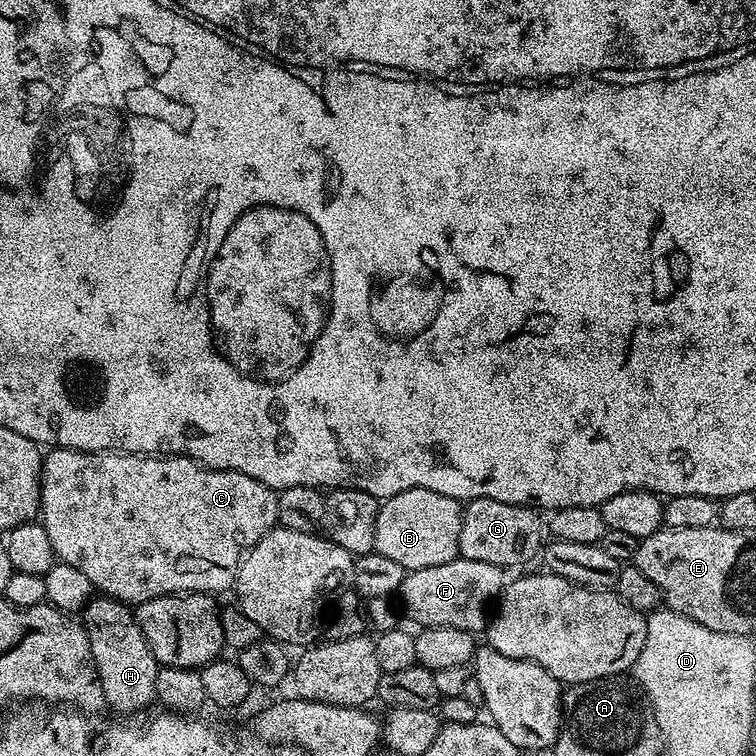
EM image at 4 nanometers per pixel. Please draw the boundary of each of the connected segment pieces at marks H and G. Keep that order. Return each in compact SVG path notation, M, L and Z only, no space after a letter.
M93 595L82 613L83 623L90 638L90 654L94 658L96 677L100 680L104 703L121 712L121 717L132 718L135 712L148 708L156 700L154 682L160 668L150 646L144 640L137 613L121 600Z
M478 498L467 501L463 505L464 517L462 518L462 534L458 534L458 546L460 556L465 560L474 562L490 562L494 566L511 570L515 564L524 564L527 560L537 559L542 548L542 520L539 520L537 509L522 504L507 504L506 502L494 502L494 498Z

